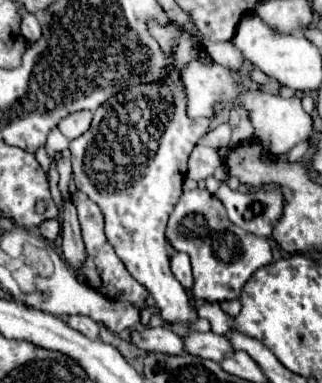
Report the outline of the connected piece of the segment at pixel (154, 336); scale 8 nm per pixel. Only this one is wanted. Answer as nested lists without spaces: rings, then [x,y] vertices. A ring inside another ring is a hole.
[[[147,327],[131,333],[133,343],[149,353],[169,353],[169,355],[185,355],[185,345],[179,335],[165,327]]]

